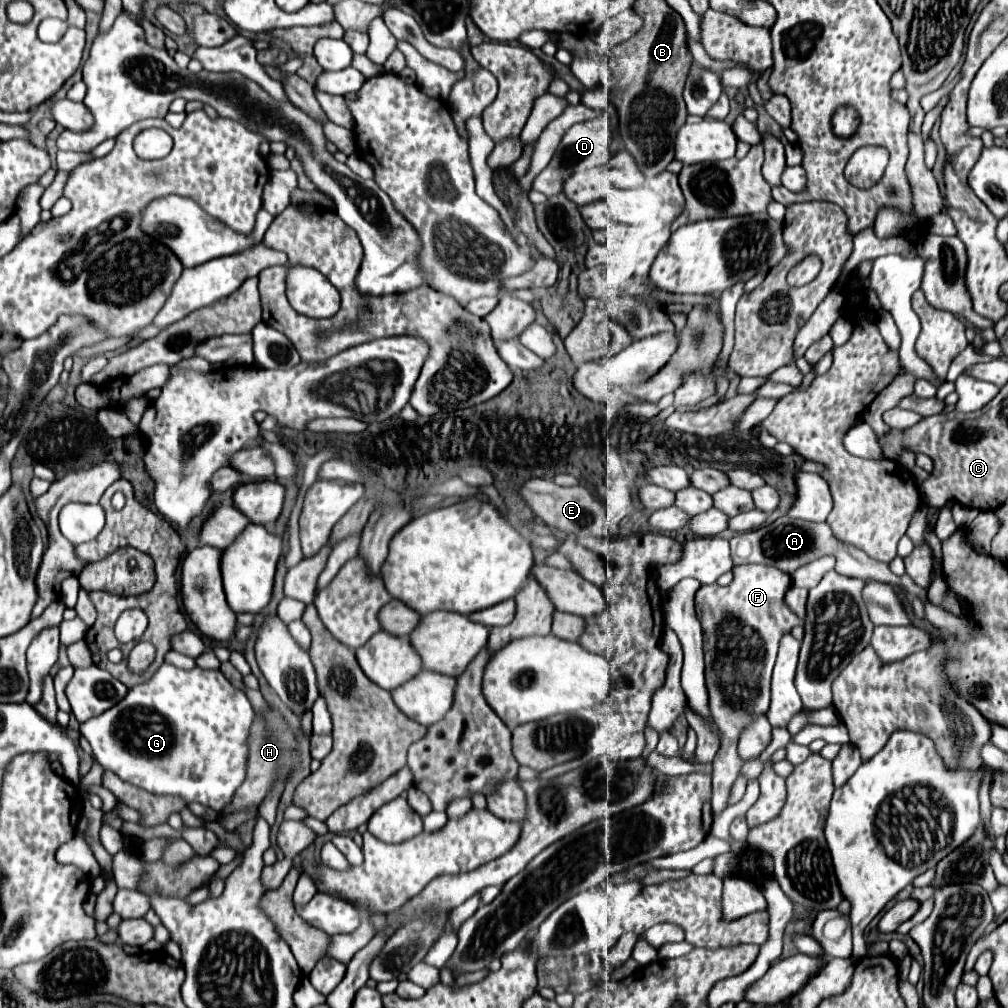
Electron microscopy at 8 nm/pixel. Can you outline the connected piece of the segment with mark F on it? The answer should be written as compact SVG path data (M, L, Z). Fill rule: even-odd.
M741 564L733 566L733 580L729 586L707 584L697 590L695 612L703 626L709 706L717 726L723 730L721 754L717 754L711 774L715 812L727 806L731 784L743 768L743 762L737 758L737 740L741 728L769 710L769 684L781 634L791 632L791 628L797 624L803 626L803 620L799 620L783 600L789 586L789 574L773 566Z

